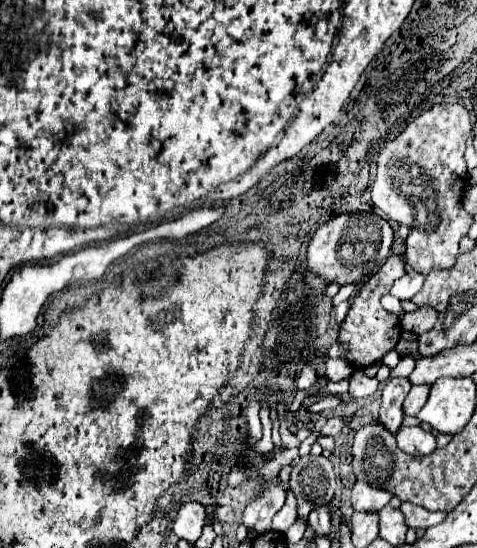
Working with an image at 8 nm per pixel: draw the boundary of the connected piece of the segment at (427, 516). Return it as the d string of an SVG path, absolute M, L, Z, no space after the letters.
M403 502L401 504L401 512L405 516L405 524L413 530L419 530L419 528L429 528L429 526L435 526L439 522L445 520L445 512L429 512L421 506L415 506L411 502Z

